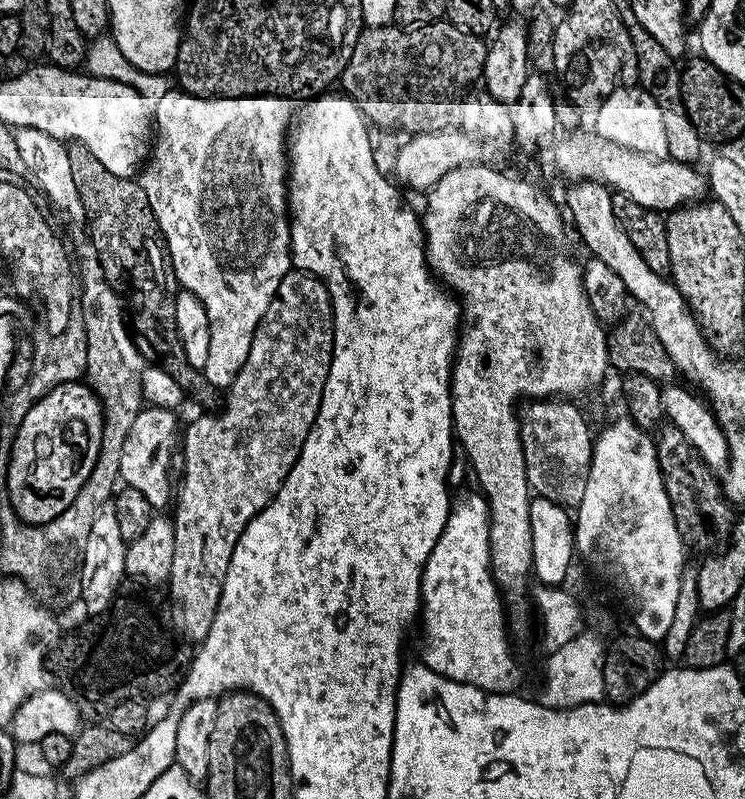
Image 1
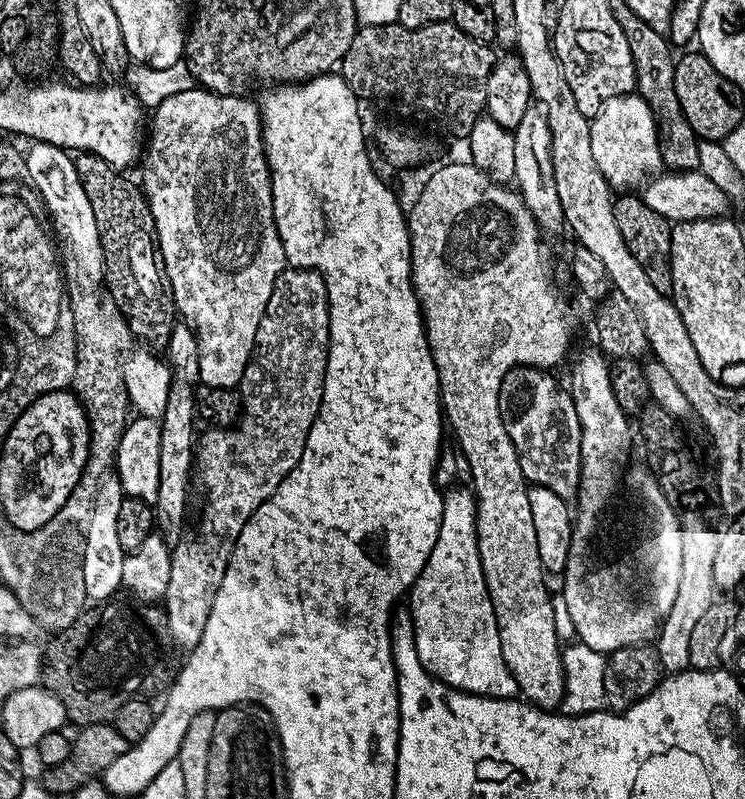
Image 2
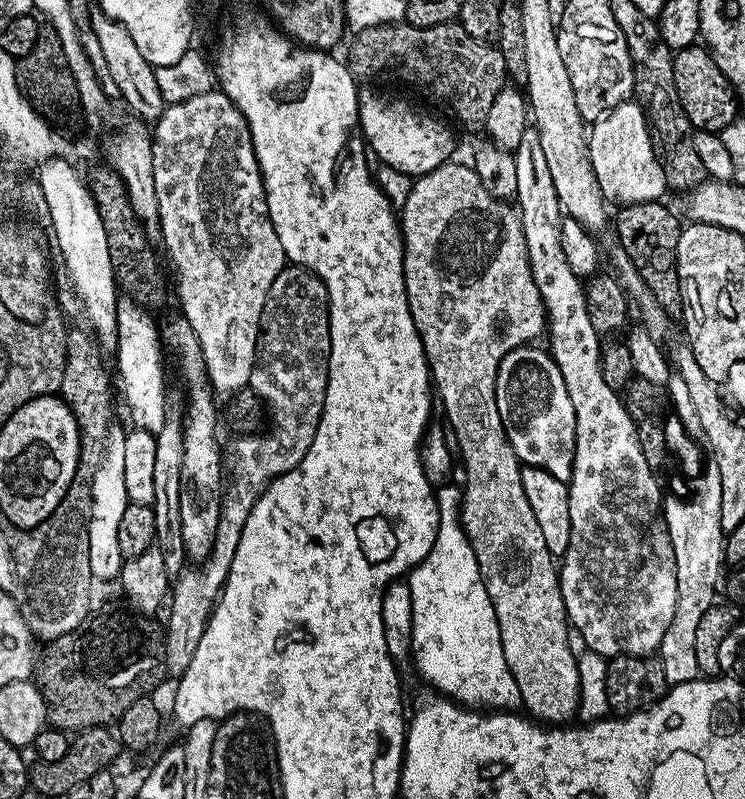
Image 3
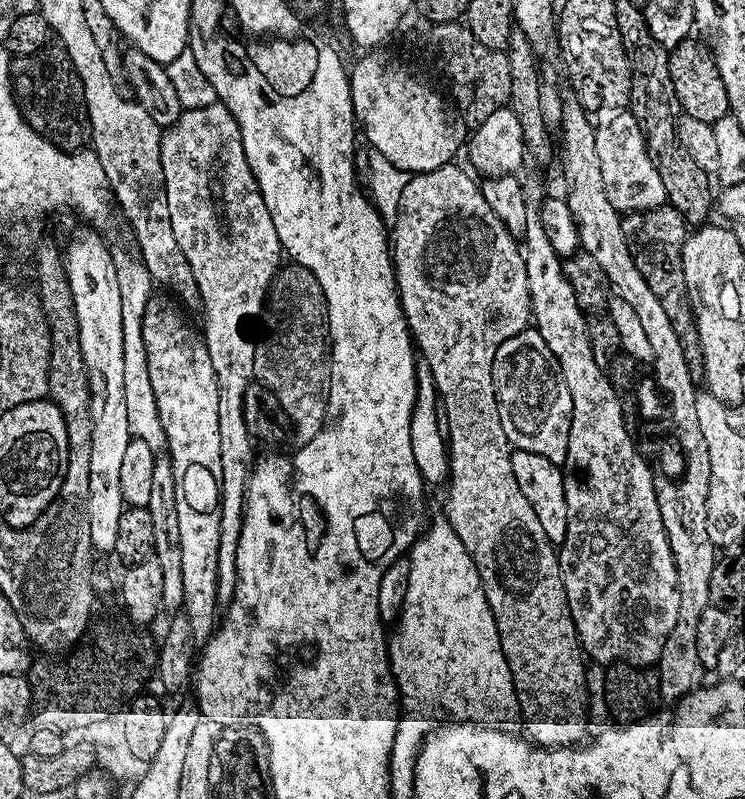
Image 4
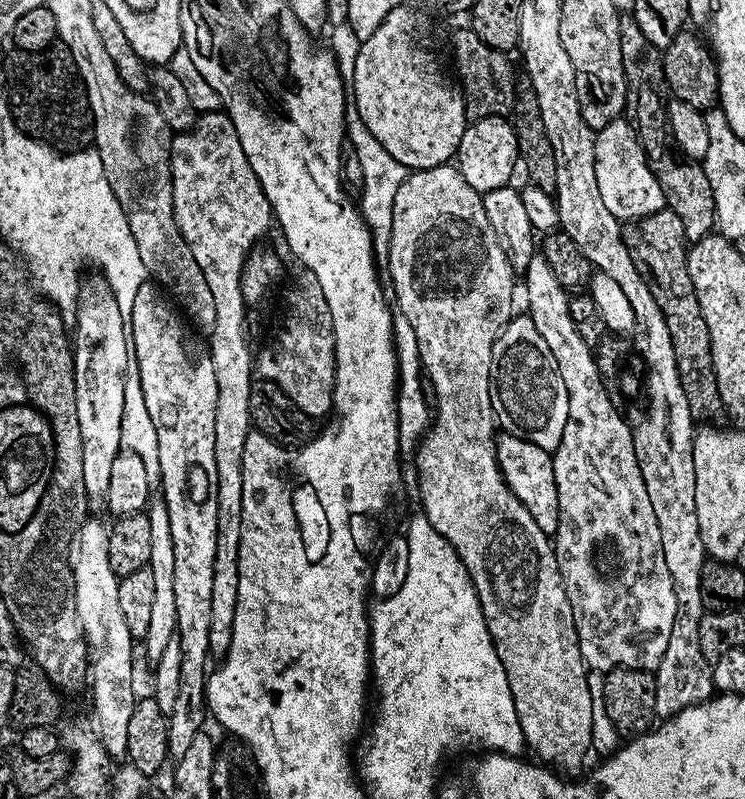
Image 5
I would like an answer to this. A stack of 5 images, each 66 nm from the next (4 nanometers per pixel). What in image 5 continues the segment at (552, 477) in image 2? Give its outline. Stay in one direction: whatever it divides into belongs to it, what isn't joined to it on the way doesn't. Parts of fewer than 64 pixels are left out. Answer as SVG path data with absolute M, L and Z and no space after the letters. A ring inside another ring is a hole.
M513 315L498 334L492 347L490 390L497 425L507 435L555 452L562 442L562 430L567 428L570 402L558 362L554 362L554 354L550 354L550 346L546 346L546 338L538 334L538 326L534 326L531 316Z

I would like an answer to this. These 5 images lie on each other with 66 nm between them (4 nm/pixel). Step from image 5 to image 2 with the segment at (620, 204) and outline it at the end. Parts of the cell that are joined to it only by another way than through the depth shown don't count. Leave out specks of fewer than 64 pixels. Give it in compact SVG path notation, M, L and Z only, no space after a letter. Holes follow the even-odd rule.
M639 94L610 98L599 114L591 117L590 150L598 170L613 190L639 189L645 181L657 175L662 168L660 140L656 137L656 119L652 117L648 103Z

